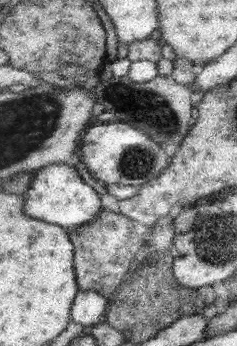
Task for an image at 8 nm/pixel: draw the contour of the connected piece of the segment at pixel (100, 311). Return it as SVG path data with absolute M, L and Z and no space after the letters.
M80 289L73 304L72 322L89 328L106 320L110 298L96 290Z

